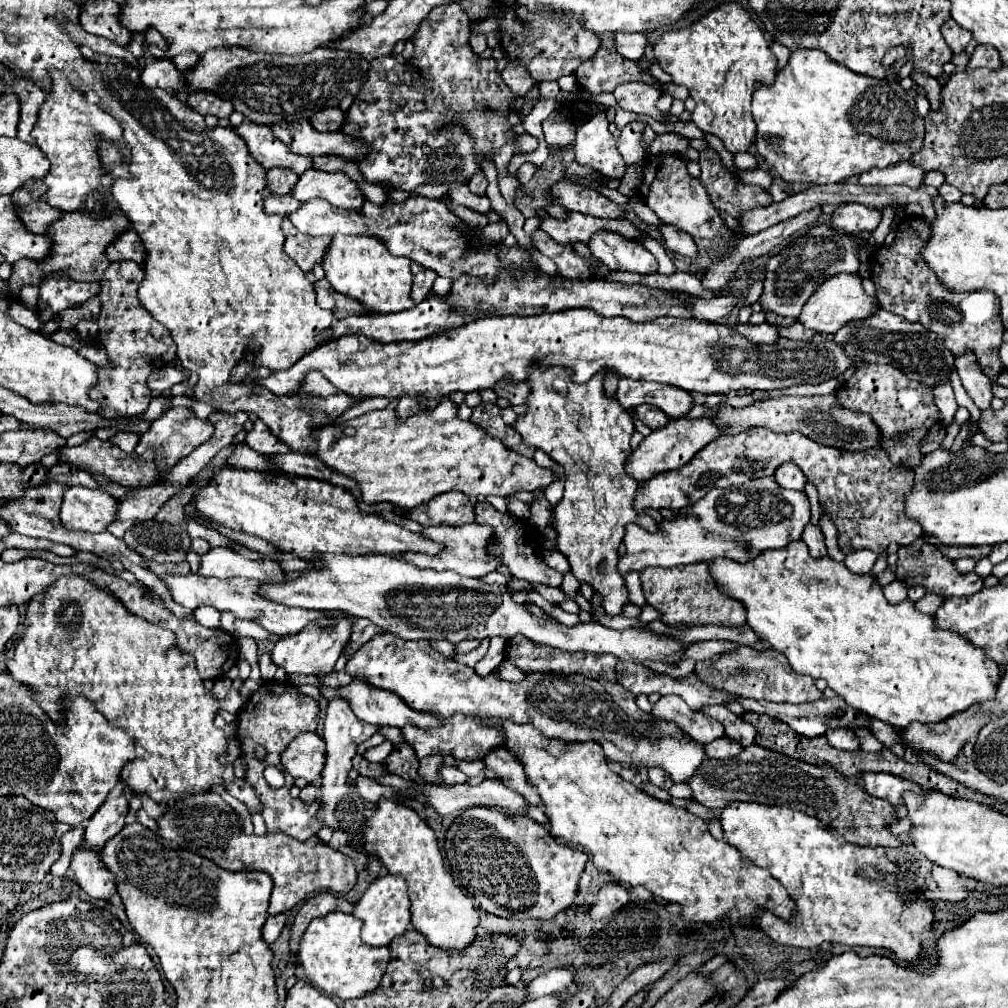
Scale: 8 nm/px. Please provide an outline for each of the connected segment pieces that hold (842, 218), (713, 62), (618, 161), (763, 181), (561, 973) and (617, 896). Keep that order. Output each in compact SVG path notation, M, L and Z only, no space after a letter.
M848 203L840 205L832 213L832 225L840 231L860 233L860 231L874 231L882 221L882 209L868 207L862 203Z
M724 3L718 9L704 15L704 19L696 21L694 25L678 31L668 31L660 37L660 41L654 43L654 55L660 63L660 67L672 75L674 83L686 85L690 91L690 97L696 101L696 109L692 111L692 123L704 131L712 133L722 139L724 147L734 153L744 153L752 145L752 139L756 135L756 123L750 115L750 103L752 93L756 91L756 85L772 85L778 67L776 57L770 51L770 45L764 39L764 33L760 31L758 23L752 21L752 15L740 7L738 3Z
M606 115L592 117L576 131L574 153L578 163L604 173L610 179L622 179L626 171L622 155L616 149L616 139L608 131Z
M754 169L754 171L740 171L740 179L744 183L750 183L750 185L760 185L764 189L768 189L772 185L772 175L764 169Z
M552 969L540 973L534 981L528 983L528 999L538 999L544 995L552 995L564 987L568 987L574 979L574 969Z
M606 885L598 893L598 901L590 907L590 917L594 921L600 921L612 913L616 913L620 907L628 903L628 891L624 885Z

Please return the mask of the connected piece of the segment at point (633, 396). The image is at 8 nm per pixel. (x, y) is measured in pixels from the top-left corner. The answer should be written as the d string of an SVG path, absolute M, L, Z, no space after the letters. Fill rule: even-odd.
M634 379L618 381L616 399L624 409L634 409L642 403L648 403L668 413L670 419L686 415L694 407L694 399L688 391L680 391L662 383L636 383Z

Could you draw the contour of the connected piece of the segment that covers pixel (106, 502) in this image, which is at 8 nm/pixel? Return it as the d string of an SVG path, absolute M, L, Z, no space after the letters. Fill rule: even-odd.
M70 487L62 499L60 519L70 531L102 533L116 517L116 509L118 501L104 489L92 491L84 487Z

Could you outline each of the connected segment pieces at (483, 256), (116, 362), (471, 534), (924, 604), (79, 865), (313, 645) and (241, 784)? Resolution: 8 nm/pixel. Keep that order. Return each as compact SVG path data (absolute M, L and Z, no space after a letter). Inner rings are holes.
M410 197L408 201L404 203L386 203L386 205L374 205L372 201L366 201L364 207L362 207L362 215L358 211L340 211L336 207L332 207L330 203L324 203L324 199L314 199L314 201L308 201L304 203L296 213L288 215L288 219L294 223L294 227L300 231L300 233L310 233L314 237L318 235L336 235L336 233L346 233L346 235L370 235L370 237L376 237L380 239L386 249L392 253L392 255L400 255L400 257L408 257L410 261L430 269L430 271L436 271L440 277L448 277L452 281L456 281L458 277L462 275L472 275L480 281L484 281L486 285L492 285L496 275L506 269L506 271L540 271L538 263L530 257L530 253L520 247L520 245L512 245L512 247L506 247L504 243L492 243L492 241L482 241L482 235L474 233L462 219L458 219L454 213L450 213L440 201L434 201L434 199L426 199L426 197Z
M132 261L110 263L100 285L102 313L98 317L100 343L106 347L110 357L110 367L100 367L100 381L90 391L94 399L100 401L98 415L104 419L128 419L142 415L152 399L146 385L148 375L172 363L176 359L176 345L172 343L170 331L158 323L148 309L142 307L138 299L138 285L144 279L144 269Z
M470 523L466 527L426 527L422 531L422 535L438 539L438 543L444 545L444 551L438 555L418 555L418 553L400 555L402 559L406 559L418 567L426 567L426 569L434 569L434 571L450 569L450 571L456 571L466 577L484 577L484 575L496 571L496 567L502 563L500 559L488 555L488 547L492 543L492 527L488 527L488 525Z
M926 595L924 599L920 599L916 603L916 609L922 613L936 613L938 607L942 605L942 601L944 601L944 597L940 597L940 595Z
M80 847L72 855L70 875L90 897L110 899L116 893L116 879L96 851L86 851Z
M332 611L332 615L328 617L336 617L338 625L330 627L328 631L316 631L316 627L306 627L300 635L280 639L272 649L272 663L276 667L282 667L288 675L320 675L320 673L326 675L330 673L334 669L334 663L338 661L342 647L346 645L352 633L352 623L346 615L340 615L336 611Z
M236 779L228 785L228 792L238 800L240 800L250 813L260 813L262 811L262 803L260 799L256 797L254 789L245 779Z

